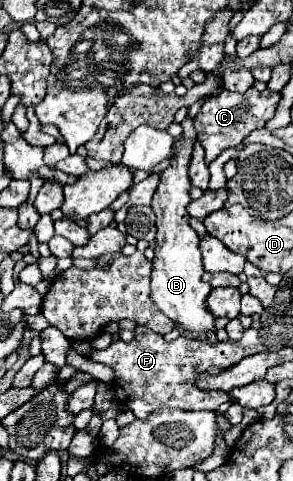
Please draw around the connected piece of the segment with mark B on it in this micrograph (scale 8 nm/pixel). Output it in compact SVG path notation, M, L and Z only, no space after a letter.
M179 139L175 143L175 161L171 167L167 167L161 173L161 183L153 195L153 213L157 215L157 247L155 247L155 259L153 259L153 273L151 273L151 299L153 303L181 329L193 331L193 333L209 333L215 331L215 315L207 307L207 297L211 293L211 285L205 283L201 277L205 273L203 259L197 247L197 233L189 225L189 213L187 205L191 201L189 189L191 179L187 175L189 167L189 155L193 141Z

